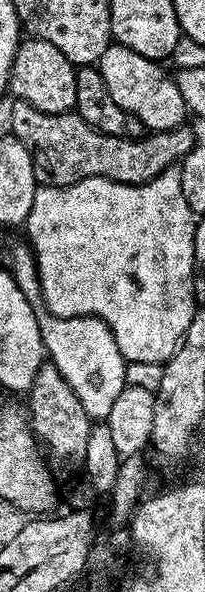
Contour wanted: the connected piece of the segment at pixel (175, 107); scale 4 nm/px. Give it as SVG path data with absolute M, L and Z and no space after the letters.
M119 42L110 45L99 60L99 70L103 81L107 81L112 99L119 104L119 109L127 109L127 113L139 117L149 133L170 131L186 122L183 93L179 93L176 78L161 67L164 66L158 60L143 57L135 53L135 49L127 49Z

